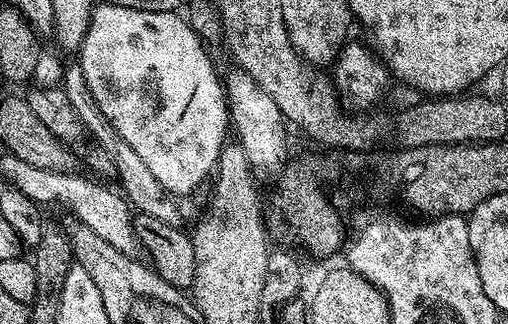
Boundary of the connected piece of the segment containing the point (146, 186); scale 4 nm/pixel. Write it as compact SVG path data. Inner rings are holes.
M71 64L64 69L61 89L65 92L65 96L69 96L69 104L73 104L77 116L81 116L84 131L88 135L95 137L94 145L107 153L107 158L113 160L116 165L118 174L117 182L123 185L121 193L132 207L138 213L145 216L153 216L157 220L162 220L164 224L173 224L179 226L179 206L174 197L168 194L167 190L161 184L161 180L157 180L157 176L153 176L153 172L149 172L147 167L141 160L141 156L137 156L137 152L133 152L133 148L129 148L129 143L121 140L121 132L117 132L117 128L113 128L113 124L109 124L109 120L105 120L105 112L101 112L101 108L97 108L97 104L93 100L93 92L89 92L89 84L85 84L85 72L77 64Z

